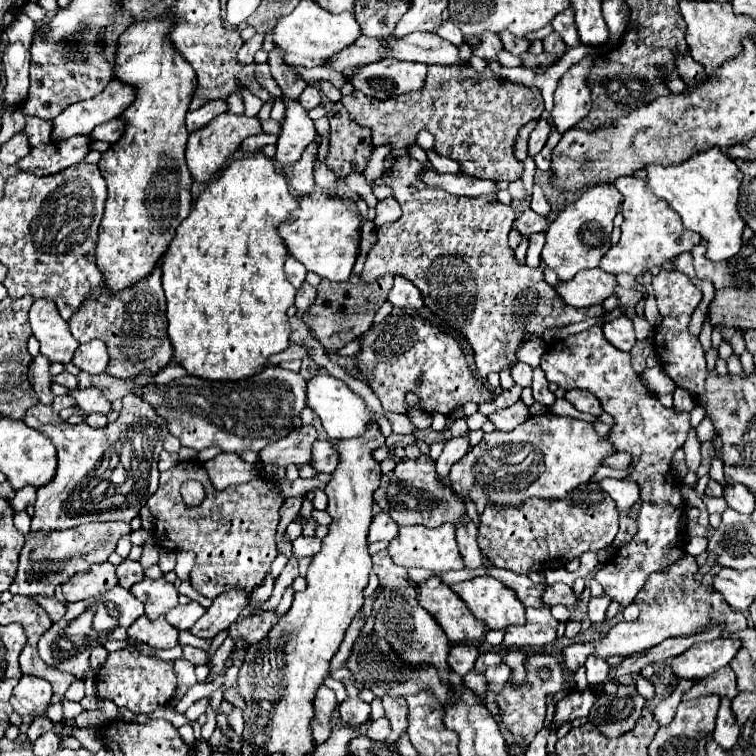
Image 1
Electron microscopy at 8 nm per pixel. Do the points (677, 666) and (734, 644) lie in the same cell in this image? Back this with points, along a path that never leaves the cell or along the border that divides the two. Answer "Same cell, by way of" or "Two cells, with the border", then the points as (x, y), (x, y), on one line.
Same cell, by way of (703, 663), (717, 653)

